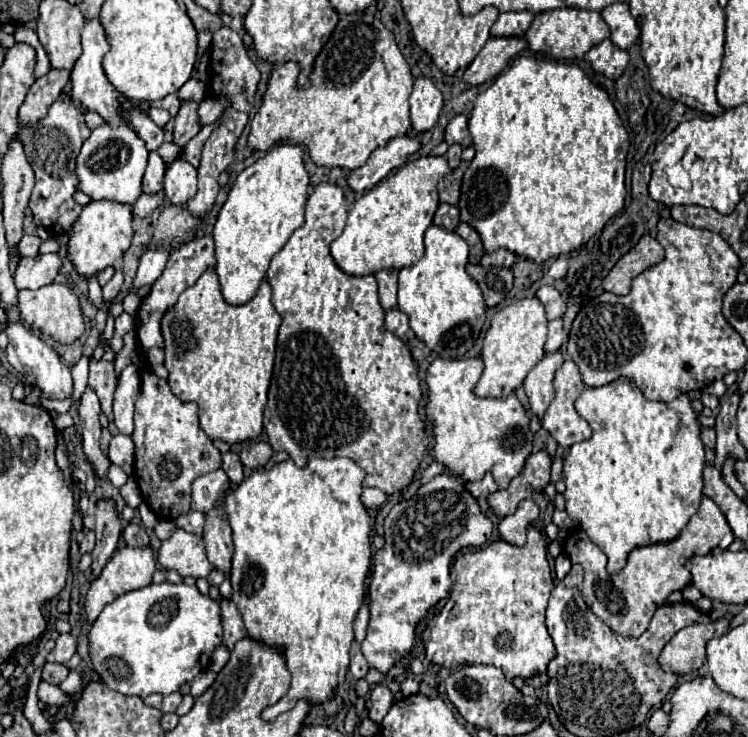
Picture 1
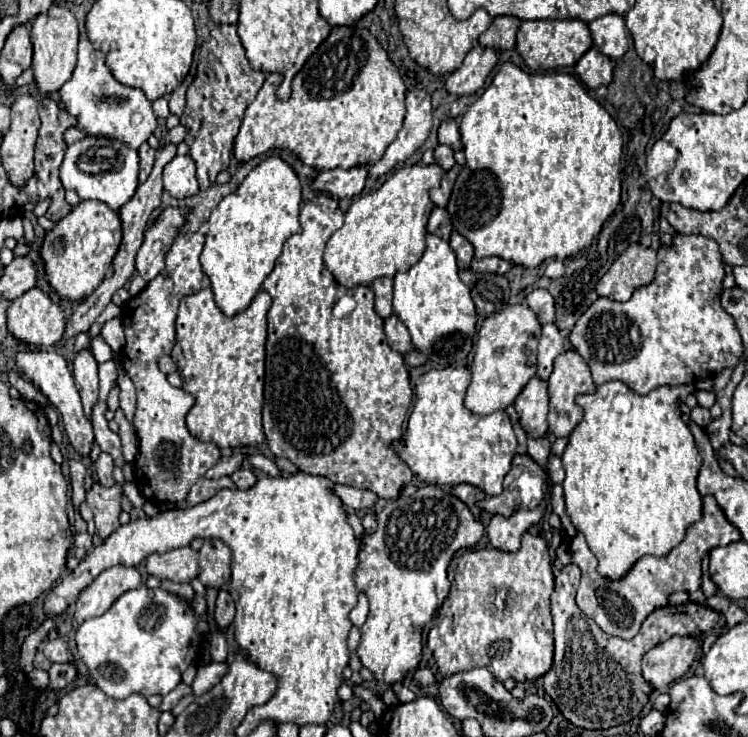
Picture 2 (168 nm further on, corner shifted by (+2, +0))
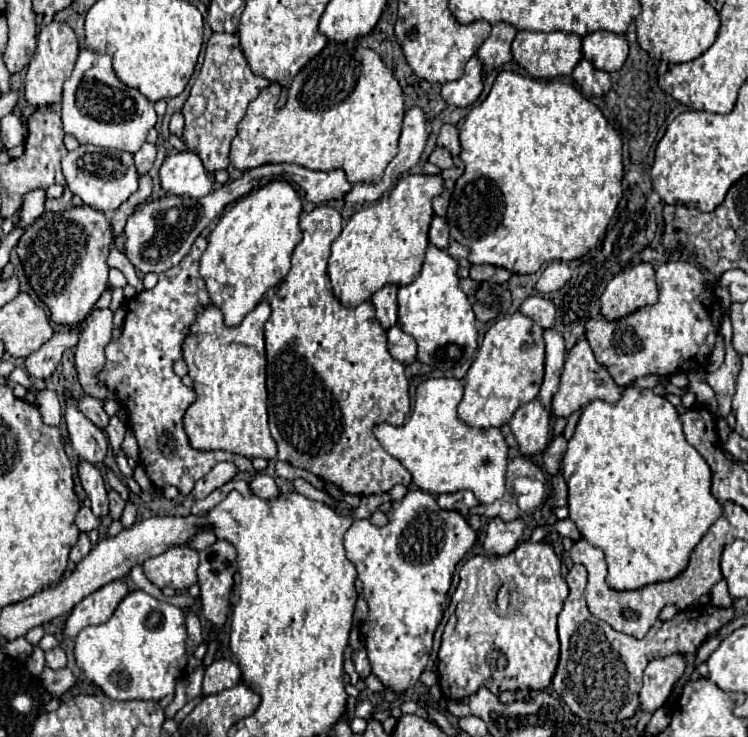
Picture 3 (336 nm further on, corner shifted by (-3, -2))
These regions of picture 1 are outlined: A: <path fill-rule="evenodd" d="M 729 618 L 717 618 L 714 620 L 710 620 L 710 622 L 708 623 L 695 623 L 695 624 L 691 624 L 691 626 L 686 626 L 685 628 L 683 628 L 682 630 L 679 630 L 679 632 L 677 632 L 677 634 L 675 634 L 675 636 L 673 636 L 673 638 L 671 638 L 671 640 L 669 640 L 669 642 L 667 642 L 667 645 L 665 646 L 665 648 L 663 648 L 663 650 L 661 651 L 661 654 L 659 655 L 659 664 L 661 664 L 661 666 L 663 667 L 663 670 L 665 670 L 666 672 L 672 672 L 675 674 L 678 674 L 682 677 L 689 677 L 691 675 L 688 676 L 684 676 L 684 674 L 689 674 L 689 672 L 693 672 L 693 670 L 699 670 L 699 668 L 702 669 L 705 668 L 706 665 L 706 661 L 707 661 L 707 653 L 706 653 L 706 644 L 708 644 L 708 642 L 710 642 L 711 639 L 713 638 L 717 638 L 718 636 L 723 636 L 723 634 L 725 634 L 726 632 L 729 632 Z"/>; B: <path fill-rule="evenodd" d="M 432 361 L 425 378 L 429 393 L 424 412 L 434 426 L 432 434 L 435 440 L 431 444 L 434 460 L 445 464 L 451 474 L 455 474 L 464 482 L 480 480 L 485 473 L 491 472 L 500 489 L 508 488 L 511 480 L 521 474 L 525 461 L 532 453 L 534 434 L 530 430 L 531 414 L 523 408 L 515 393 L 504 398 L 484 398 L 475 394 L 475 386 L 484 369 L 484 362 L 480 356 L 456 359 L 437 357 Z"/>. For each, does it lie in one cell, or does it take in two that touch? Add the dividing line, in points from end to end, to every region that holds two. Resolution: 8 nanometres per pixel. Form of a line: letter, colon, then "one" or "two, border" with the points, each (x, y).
A: one
B: one

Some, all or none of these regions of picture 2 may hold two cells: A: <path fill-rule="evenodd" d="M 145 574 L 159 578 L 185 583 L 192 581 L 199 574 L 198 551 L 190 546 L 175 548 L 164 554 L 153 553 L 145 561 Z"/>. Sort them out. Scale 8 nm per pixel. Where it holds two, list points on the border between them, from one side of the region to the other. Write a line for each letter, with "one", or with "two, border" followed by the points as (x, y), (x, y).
A: one

